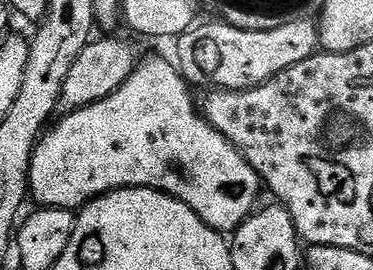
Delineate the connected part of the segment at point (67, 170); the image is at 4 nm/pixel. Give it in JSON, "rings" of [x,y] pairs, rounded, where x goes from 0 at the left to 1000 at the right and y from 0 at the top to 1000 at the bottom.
{"rings":[[[378,215],[343,296],[303,352],[239,396],[180,415],[172,444],[97,533],[75,630],[83,748],[107,767],[212,774],[290,707],[399,693],[483,737],[579,856],[630,859],[689,778],[686,733],[702,711],[697,656],[643,556],[547,444],[512,344],[504,296],[483,274],[469,230]]]}

